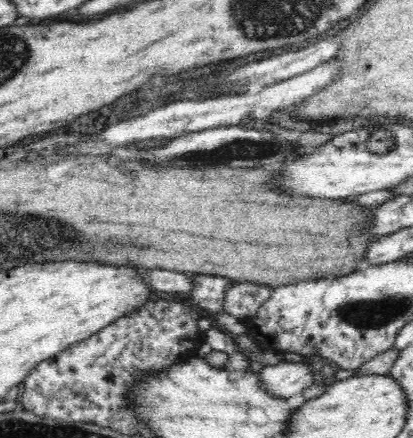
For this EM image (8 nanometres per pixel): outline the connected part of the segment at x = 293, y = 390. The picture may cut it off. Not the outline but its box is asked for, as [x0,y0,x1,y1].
[259,361,316,399]

